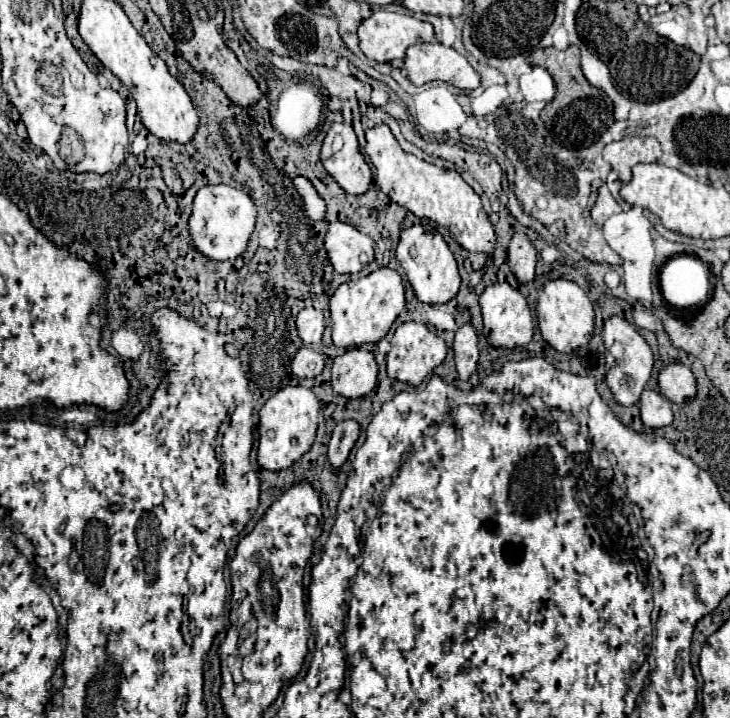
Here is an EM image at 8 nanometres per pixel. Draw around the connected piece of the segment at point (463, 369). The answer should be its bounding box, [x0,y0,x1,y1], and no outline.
[453,323,479,381]

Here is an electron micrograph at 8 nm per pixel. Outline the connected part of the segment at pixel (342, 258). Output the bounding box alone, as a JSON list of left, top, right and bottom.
[325,223,373,273]

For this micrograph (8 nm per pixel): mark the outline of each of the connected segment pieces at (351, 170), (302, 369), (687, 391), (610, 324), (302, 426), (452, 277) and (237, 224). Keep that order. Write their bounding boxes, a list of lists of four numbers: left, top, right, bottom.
[[321,123,371,195],[291,347,323,379],[659,363,697,403],[603,317,653,405],[259,385,319,471],[395,223,461,305],[189,185,257,261]]

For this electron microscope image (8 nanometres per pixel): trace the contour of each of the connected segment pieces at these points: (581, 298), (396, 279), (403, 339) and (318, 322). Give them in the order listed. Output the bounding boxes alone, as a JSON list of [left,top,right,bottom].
[[537,279,595,353],[331,267,405,349],[387,321,447,385],[297,309,325,345]]

